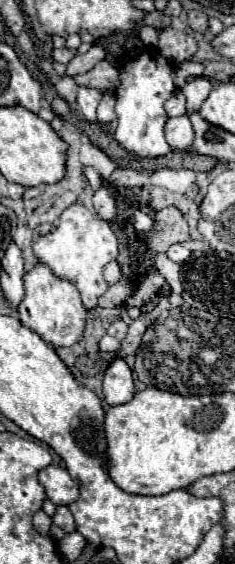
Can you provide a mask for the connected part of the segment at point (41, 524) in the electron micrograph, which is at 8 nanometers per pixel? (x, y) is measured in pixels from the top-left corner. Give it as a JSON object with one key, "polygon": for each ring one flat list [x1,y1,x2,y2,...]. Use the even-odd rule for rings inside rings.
{"polygon":[[39,510,39,512,35,512,33,514,33,526,35,526,35,530,39,532,39,534,43,534,43,536,49,536,49,528,51,528,51,518,43,512,43,510]]}

